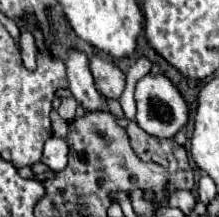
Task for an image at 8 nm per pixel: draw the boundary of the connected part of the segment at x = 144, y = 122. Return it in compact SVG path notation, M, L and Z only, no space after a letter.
M163 74L157 76L143 76L135 86L135 102L137 102L137 124L141 130L145 130L151 136L157 138L173 138L189 120L189 110L183 100L183 96L177 92L177 88L167 80Z

